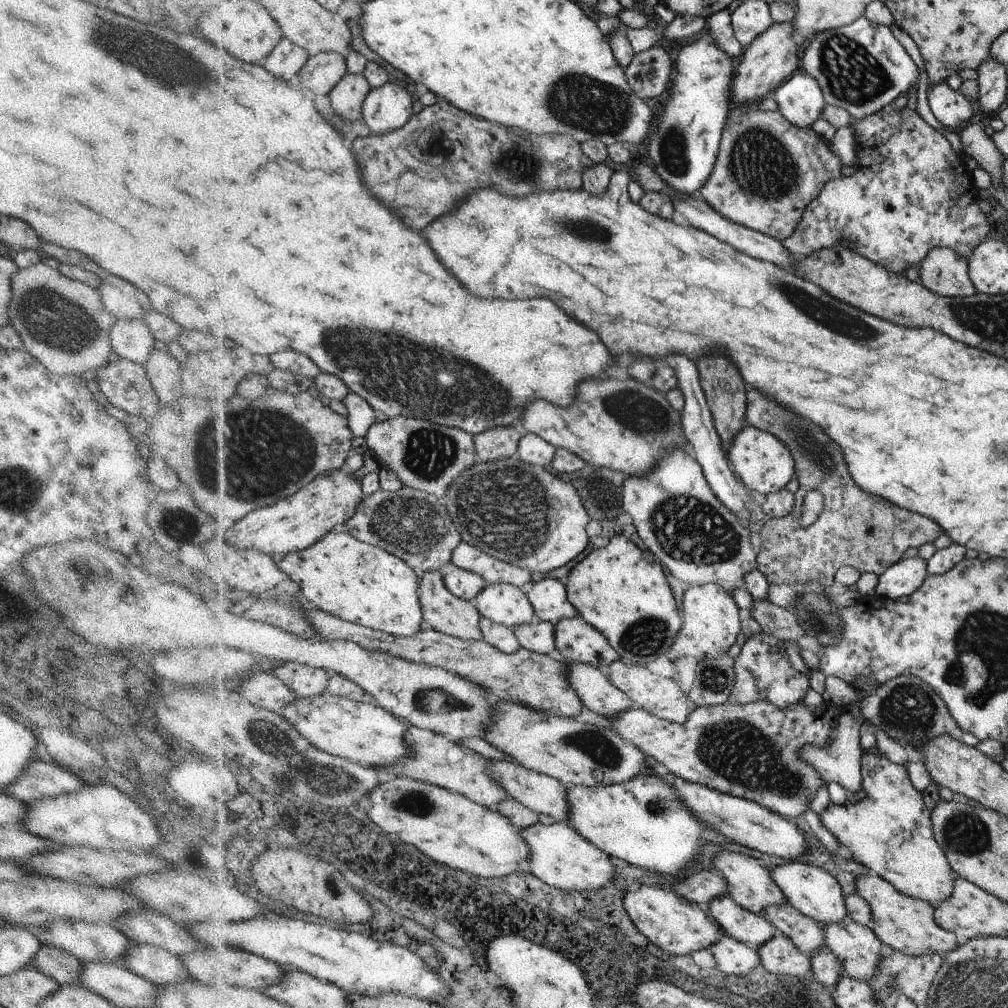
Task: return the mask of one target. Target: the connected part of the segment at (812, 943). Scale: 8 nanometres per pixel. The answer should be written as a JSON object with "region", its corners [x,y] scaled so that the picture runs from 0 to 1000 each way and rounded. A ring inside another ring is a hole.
{"region":[[[784,896],[760,899],[755,907],[799,947],[805,948],[818,938],[816,917],[796,907]]]}

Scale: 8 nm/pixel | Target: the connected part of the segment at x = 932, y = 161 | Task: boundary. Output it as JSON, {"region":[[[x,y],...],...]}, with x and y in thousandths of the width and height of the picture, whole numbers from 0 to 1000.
{"region":[[[885,101],[885,103],[877,105],[877,108],[865,113],[865,115],[855,117],[855,119],[843,117],[841,127],[847,137],[847,164],[841,168],[839,172],[836,172],[835,175],[821,181],[820,184],[816,186],[813,194],[801,204],[793,226],[789,228],[789,231],[786,232],[784,236],[776,239],[778,246],[780,246],[784,252],[795,256],[804,254],[806,250],[812,250],[812,248],[815,248],[815,246],[825,246],[825,244],[842,246],[851,252],[857,253],[857,256],[862,256],[865,260],[876,264],[879,268],[897,273],[902,266],[912,265],[913,262],[917,260],[917,256],[921,254],[921,251],[924,251],[929,245],[942,246],[942,248],[950,250],[952,254],[962,256],[964,250],[968,248],[968,245],[972,244],[972,242],[979,237],[980,232],[984,232],[984,228],[988,228],[988,224],[984,224],[984,216],[980,216],[980,211],[976,211],[976,208],[972,207],[972,189],[968,187],[968,181],[964,179],[965,169],[962,169],[958,163],[960,153],[957,153],[956,149],[948,152],[948,145],[944,145],[944,137],[940,137],[940,133],[937,133],[937,129],[929,129],[929,125],[925,125],[925,121],[919,121],[911,111],[909,111],[909,108],[904,108],[898,104],[891,109],[888,101]]]}

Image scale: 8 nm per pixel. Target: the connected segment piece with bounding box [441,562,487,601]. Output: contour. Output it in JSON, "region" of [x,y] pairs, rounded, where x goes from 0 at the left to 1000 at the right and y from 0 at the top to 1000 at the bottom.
{"region":[[[449,558],[442,560],[438,565],[440,568],[444,583],[460,595],[465,596],[474,592],[482,583],[483,576],[479,573],[479,570],[460,565]]]}

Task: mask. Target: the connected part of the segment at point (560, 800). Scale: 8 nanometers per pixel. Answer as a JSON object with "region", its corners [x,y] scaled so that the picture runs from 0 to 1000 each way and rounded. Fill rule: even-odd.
{"region":[[[486,753],[484,764],[486,764],[488,774],[502,784],[504,791],[510,792],[512,796],[516,796],[516,798],[534,808],[544,808],[552,814],[563,815],[565,798],[562,794],[563,782],[560,782],[555,773],[524,764],[524,762],[520,762],[517,758],[512,758],[510,755]]]}

